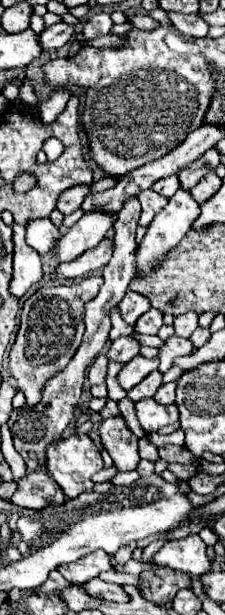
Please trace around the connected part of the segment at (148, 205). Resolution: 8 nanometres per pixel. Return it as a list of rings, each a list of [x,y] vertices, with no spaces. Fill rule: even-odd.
[[[147,190],[147,192],[141,192],[141,194],[139,194],[139,202],[141,202],[141,206],[143,206],[139,224],[141,224],[141,226],[149,226],[151,220],[155,218],[155,214],[165,208],[167,198],[159,196],[159,194],[153,192],[153,190]]]

